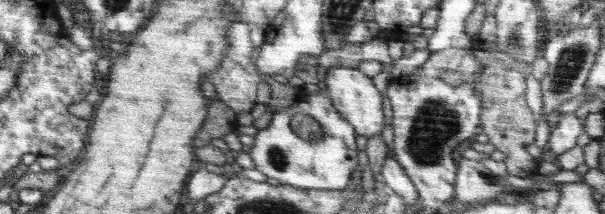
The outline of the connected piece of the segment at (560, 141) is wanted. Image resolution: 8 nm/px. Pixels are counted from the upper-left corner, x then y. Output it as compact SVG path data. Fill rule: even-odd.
M563 113L549 135L548 156L556 160L557 156L577 145L577 138L583 132L584 126L574 113Z

